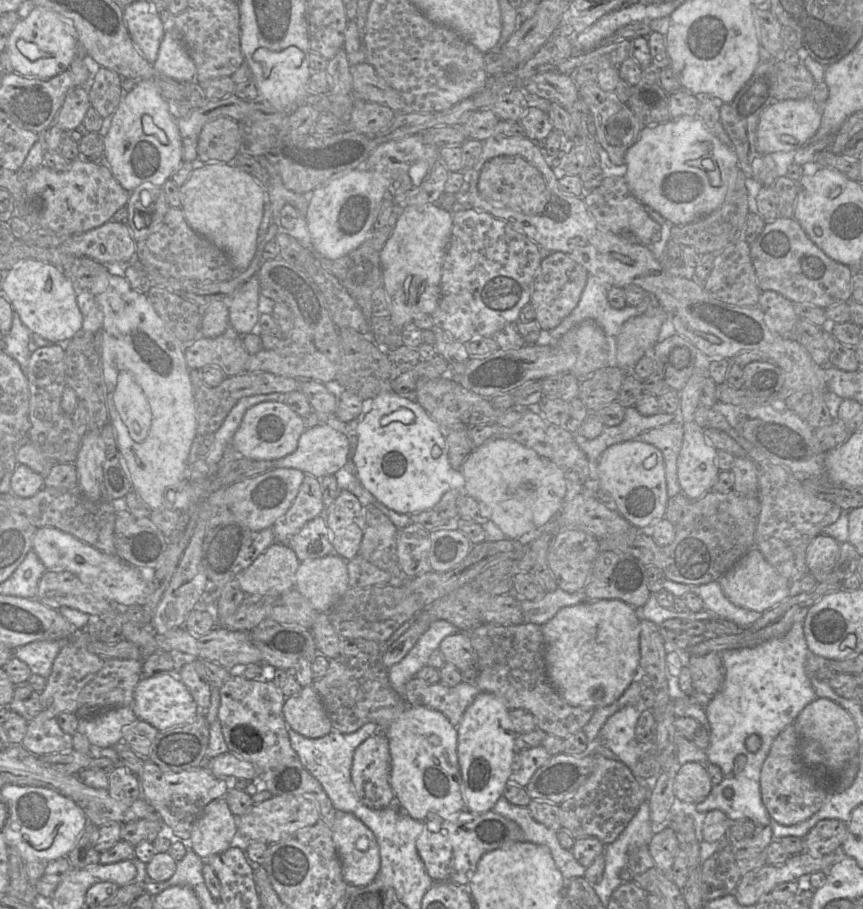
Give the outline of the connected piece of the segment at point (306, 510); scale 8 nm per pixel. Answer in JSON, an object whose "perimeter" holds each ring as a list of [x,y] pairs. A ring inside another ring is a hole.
{"perimeter":[[[305,475],[289,509],[271,526],[275,542],[287,543],[288,539],[298,533],[308,521],[323,514],[324,503],[320,480]]]}

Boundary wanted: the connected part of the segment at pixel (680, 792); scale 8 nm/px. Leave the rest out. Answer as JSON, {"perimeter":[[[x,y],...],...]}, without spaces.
{"perimeter":[[[687,762],[675,776],[673,793],[680,801],[697,804],[706,798],[711,787],[706,767],[698,762]]]}

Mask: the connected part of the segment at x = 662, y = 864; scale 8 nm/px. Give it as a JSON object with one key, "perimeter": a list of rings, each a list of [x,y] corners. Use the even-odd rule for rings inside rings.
{"perimeter":[[[664,827],[654,833],[648,844],[648,850],[656,867],[670,878],[670,870],[679,850],[678,839],[674,830],[670,827]]]}

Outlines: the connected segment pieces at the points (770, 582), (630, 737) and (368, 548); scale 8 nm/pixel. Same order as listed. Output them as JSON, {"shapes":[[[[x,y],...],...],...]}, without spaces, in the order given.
{"shapes":[[[[751,548],[717,580],[724,596],[734,605],[763,613],[790,596],[787,580],[770,565],[757,548]]],[[[636,706],[621,708],[607,719],[595,740],[618,756],[618,760],[631,770],[637,782],[649,790],[650,796],[656,779],[647,780],[635,774],[635,766],[639,760],[635,727],[640,714]]],[[[373,504],[364,506],[364,534],[359,550],[359,555],[368,562],[374,564],[382,570],[395,575],[403,572],[398,563],[397,557],[397,536],[399,529],[391,522],[391,520]]]]}

